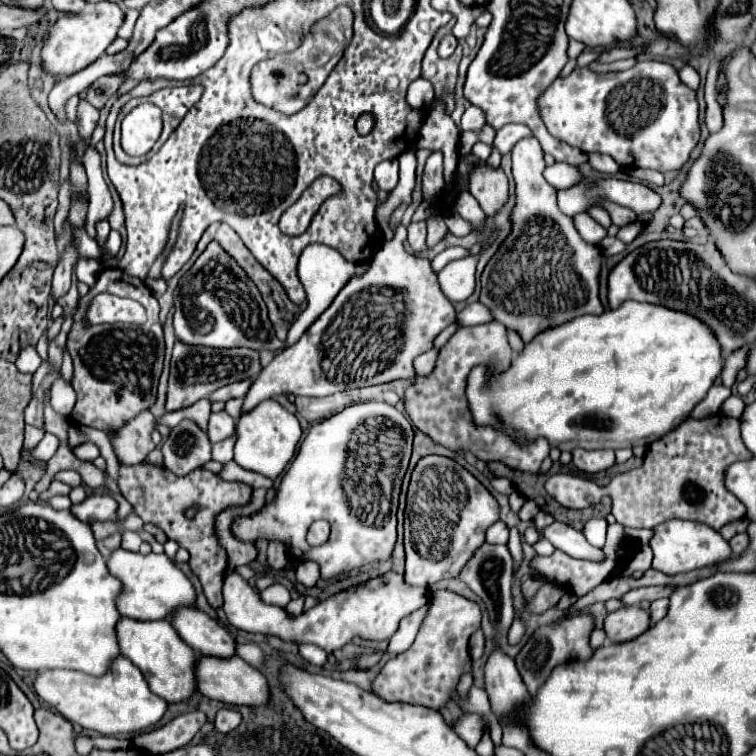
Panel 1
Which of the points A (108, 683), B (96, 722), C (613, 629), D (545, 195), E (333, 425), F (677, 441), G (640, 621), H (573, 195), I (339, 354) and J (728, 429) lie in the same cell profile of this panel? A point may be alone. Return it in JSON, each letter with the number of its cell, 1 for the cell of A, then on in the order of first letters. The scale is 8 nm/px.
{"A":1,"B":1,"C":2,"D":3,"E":4,"F":5,"G":2,"H":6,"I":7,"J":5}

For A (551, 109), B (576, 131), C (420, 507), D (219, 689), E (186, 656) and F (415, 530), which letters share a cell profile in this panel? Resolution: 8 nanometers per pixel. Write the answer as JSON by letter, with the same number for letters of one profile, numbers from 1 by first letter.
{"A":1,"B":1,"C":2,"D":3,"E":4,"F":2}

